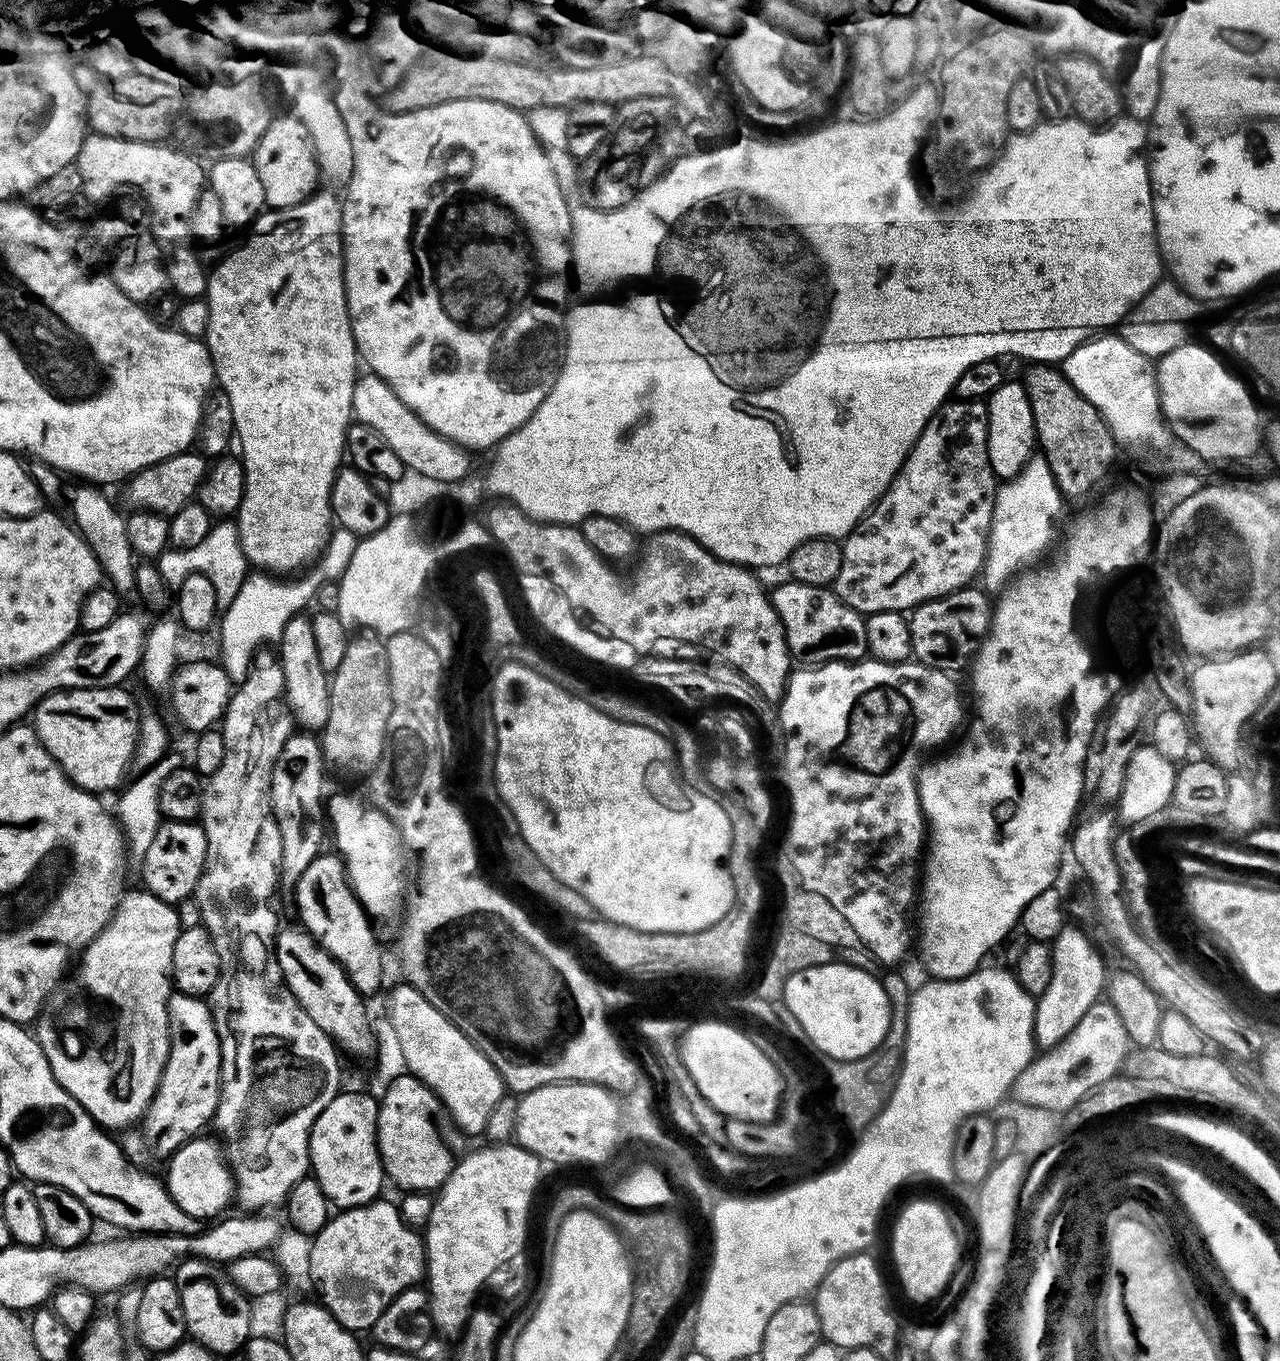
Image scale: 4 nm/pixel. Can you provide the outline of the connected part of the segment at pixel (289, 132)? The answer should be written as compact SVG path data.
M296 114L277 115L262 134L256 144L256 151L251 153L252 165L258 170L262 182L262 192L266 194L266 205L269 209L293 208L317 191L316 179L322 173L316 163L316 147L306 130L303 119Z

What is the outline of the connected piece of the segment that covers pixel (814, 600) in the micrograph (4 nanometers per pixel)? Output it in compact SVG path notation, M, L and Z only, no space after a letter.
M789 579L788 584L780 584L776 589L771 589L770 599L778 618L784 627L784 637L788 643L788 651L793 657L807 662L809 665L826 664L830 660L841 662L859 662L869 655L866 642L865 617L856 612L846 602L837 598L831 587L819 588L818 586L806 586L797 580Z

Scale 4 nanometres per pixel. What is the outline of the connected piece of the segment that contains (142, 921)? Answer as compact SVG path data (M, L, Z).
M131 892L121 899L112 921L82 953L84 961L76 972L76 984L69 986L60 1004L60 1016L68 1023L68 1029L63 1032L55 1018L47 1014L39 1017L34 1028L54 1078L105 1130L129 1129L143 1119L156 1093L171 1036L168 1000L174 991L172 964L176 940L182 931L181 913L152 892Z

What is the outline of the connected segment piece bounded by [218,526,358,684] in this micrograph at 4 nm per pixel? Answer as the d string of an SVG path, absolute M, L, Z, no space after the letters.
M338 526L331 531L323 552L300 577L273 578L269 573L260 570L247 573L234 600L225 607L224 616L218 622L222 656L220 662L232 683L239 684L248 677L255 652L265 645L262 644L264 642L279 641L286 622L292 616L305 611L304 608L308 604L311 605L320 584L339 581L352 558L357 543L356 533Z

